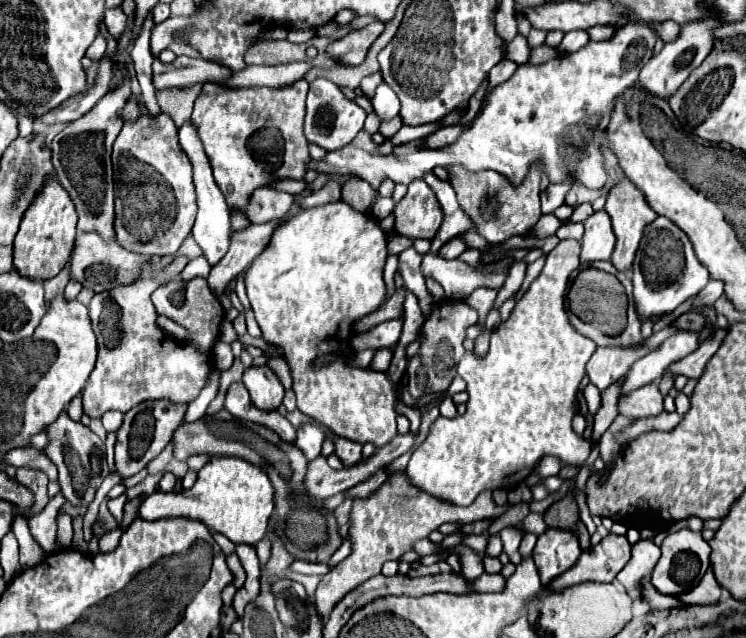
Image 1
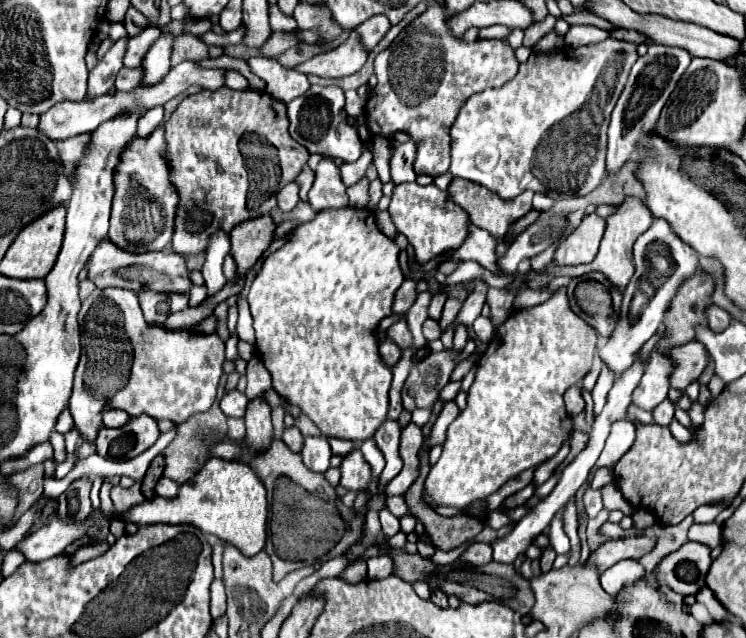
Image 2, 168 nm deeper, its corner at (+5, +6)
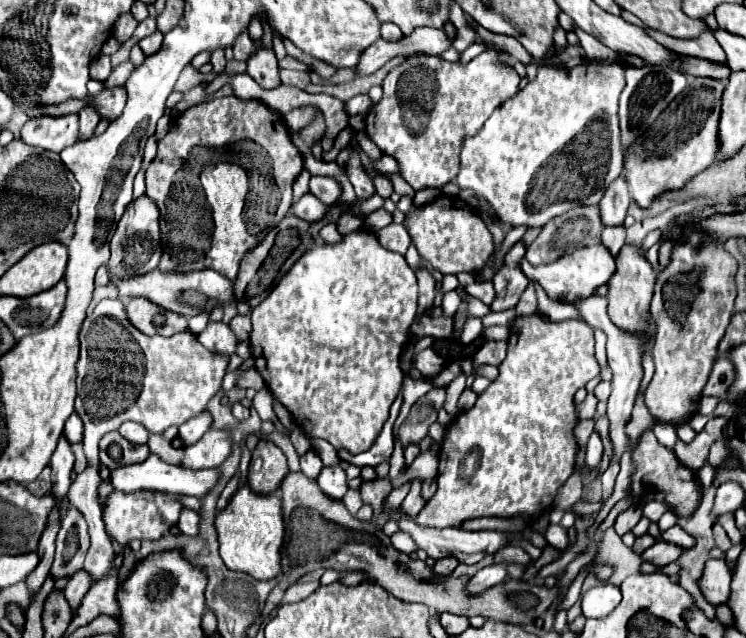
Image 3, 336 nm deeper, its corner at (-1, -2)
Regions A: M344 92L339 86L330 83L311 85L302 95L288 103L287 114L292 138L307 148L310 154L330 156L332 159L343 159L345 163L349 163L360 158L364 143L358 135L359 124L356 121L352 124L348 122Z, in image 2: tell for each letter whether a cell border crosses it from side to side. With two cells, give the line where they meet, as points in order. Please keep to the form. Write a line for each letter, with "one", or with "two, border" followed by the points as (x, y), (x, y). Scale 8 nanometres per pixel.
A: one

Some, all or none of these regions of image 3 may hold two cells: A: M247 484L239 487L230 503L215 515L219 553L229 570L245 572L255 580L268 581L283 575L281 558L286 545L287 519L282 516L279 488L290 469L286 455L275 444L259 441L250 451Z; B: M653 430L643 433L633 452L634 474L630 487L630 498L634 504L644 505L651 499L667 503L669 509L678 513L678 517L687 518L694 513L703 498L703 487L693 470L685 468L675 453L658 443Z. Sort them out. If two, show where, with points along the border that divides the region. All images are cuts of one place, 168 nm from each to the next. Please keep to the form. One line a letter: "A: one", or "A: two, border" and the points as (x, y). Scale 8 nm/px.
A: two, border (247, 483), (247, 486), (258, 494), (278, 493)
B: one

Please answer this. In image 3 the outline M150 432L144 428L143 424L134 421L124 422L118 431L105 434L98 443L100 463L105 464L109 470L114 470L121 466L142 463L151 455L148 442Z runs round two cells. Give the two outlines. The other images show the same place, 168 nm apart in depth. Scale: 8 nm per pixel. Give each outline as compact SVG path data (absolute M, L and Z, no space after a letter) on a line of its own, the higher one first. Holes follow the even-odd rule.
M134 421L124 422L121 424L118 432L122 435L123 438L126 438L131 444L146 444L148 442L148 436L150 432L144 428L143 424Z
M118 431L105 434L98 443L100 463L105 464L109 470L114 470L121 466L142 463L151 455L147 444L131 444L126 438L123 438Z

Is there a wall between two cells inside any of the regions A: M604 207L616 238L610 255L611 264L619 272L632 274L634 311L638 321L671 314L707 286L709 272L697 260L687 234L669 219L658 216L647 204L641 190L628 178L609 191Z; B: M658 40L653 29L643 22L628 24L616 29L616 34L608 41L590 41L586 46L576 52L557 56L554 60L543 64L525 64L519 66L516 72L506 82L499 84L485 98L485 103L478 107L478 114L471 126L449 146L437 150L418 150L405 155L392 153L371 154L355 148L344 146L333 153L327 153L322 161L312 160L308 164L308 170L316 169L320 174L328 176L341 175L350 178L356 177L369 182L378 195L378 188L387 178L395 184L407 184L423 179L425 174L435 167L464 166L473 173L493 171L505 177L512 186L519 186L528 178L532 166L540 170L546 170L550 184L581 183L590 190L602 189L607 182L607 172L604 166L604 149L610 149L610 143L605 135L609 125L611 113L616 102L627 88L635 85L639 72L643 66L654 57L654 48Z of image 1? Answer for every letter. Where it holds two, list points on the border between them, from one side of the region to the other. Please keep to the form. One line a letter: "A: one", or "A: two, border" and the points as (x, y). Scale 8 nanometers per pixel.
A: two, border (658, 216), (643, 230), (643, 236), (634, 254), (630, 271)
B: one

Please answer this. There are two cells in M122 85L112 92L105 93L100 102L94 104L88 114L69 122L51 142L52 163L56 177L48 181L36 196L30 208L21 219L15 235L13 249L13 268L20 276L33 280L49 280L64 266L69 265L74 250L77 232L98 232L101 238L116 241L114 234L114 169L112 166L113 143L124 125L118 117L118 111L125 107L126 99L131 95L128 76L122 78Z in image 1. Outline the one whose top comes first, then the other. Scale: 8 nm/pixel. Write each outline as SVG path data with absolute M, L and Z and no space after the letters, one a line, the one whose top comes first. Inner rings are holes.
M128 76L122 78L122 85L112 92L105 93L100 102L94 104L88 114L78 120L69 122L51 142L52 163L56 171L56 179L61 183L66 194L73 201L78 214L77 232L98 232L101 238L116 241L114 234L114 169L112 166L113 143L124 125L118 117L118 111L125 107L126 99L131 95Z
M56 177L48 181L21 219L15 235L13 268L20 276L33 280L49 280L69 265L74 250L78 214L73 201Z

